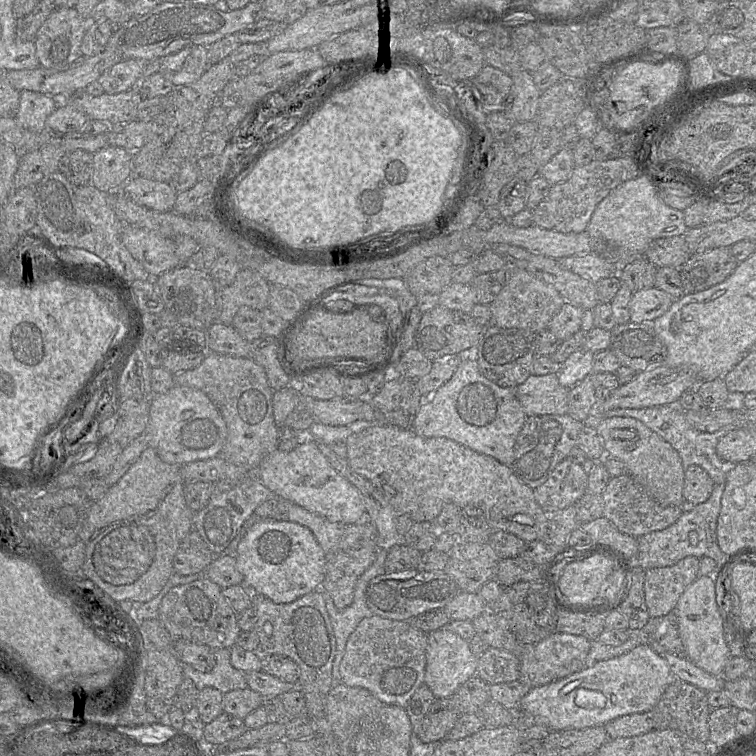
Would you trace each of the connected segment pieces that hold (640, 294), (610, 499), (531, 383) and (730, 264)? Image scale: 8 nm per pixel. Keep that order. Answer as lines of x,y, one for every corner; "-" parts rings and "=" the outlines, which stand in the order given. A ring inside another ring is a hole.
656,287
636,291
629,304
630,322
653,323
671,307
673,301
668,293
=
629,474
611,478
601,496
603,516
620,532
635,538
669,527
683,513
681,506
663,506
651,498
=
557,373
530,375
515,392
527,417
567,414
569,389
560,385
=
718,247
693,253
677,269
685,294
693,294
723,282
738,264
730,247

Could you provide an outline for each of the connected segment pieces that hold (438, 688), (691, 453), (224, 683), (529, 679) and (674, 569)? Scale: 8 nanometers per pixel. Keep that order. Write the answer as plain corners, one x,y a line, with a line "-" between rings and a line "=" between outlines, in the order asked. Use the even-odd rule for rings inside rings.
449,629
427,633
426,667
424,684
436,698
452,697
468,678
476,675
478,657
470,649
469,641
=
676,405
655,406
649,408
618,408
607,412
595,411
584,420
584,425
596,429
605,418
610,417
631,417
641,421
678,452
684,470
691,465
700,466
709,474
715,485
724,483
727,474
736,465
722,460
716,453
718,441
731,429
735,429
736,427
724,427
712,433
701,432
689,424
683,411
=
230,648
215,650
215,666
207,673
183,665
184,678
191,679
198,689
212,687
225,694
232,690
248,688
245,673
234,668
230,662
=
556,631
535,644
526,644
520,654
520,679
530,687
541,686
585,668
591,641
583,636
=
688,556
676,564
645,571
645,603
651,618
674,611
685,589
699,577
700,559

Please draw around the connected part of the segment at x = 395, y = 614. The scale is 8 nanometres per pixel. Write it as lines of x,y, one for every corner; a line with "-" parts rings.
413,568
387,572
373,578
368,583
365,598
374,615
396,621
410,621
430,610
443,609
459,592
455,581
444,571

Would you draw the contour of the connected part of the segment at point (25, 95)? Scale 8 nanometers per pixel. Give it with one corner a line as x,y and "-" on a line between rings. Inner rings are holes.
30,90
20,92
20,105
15,117
25,129
42,133
46,130
46,119
56,109
52,96

